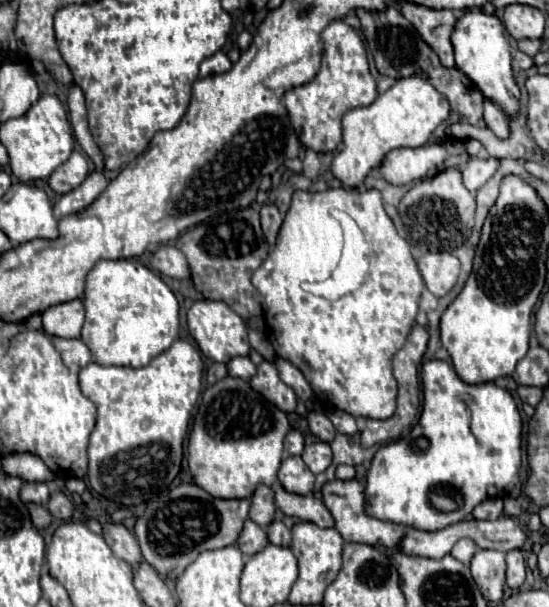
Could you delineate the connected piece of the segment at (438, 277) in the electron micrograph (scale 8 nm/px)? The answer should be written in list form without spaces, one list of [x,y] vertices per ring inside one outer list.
[[[437,252],[437,254],[425,254],[417,260],[419,272],[425,280],[425,286],[429,292],[433,292],[437,298],[445,296],[459,278],[459,260],[449,252]]]

